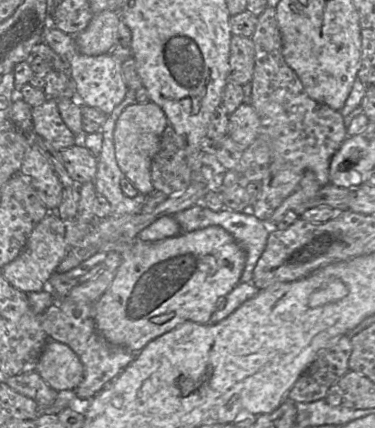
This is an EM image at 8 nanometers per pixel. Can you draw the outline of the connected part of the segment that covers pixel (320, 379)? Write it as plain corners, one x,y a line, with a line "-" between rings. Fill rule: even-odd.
341,336
318,353
315,360
287,393
294,403
310,403
326,397
328,390
349,371
351,340

